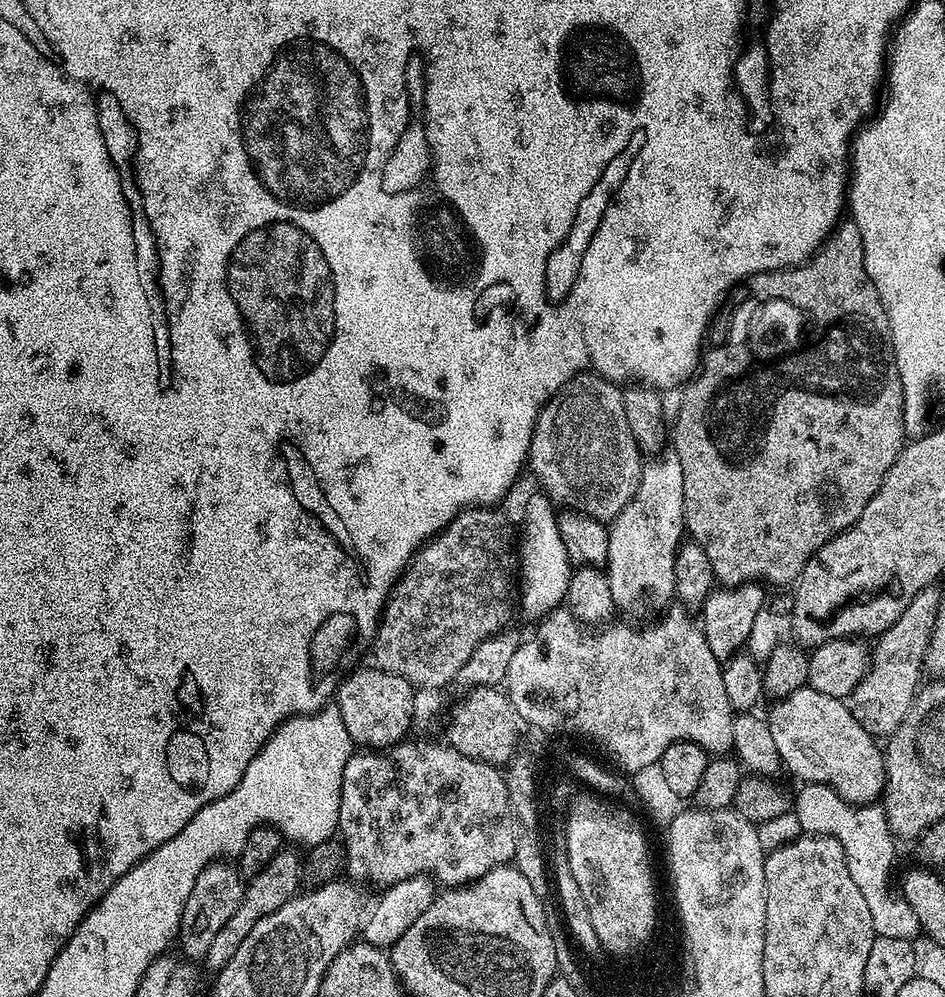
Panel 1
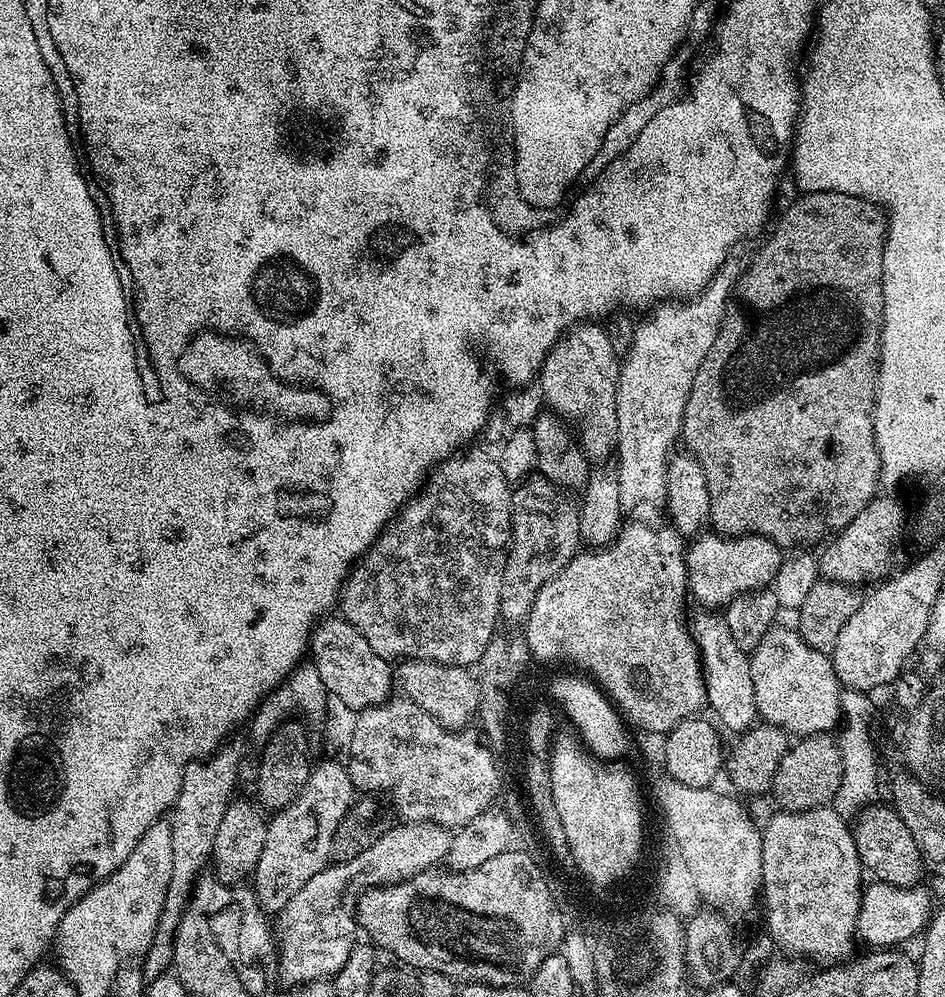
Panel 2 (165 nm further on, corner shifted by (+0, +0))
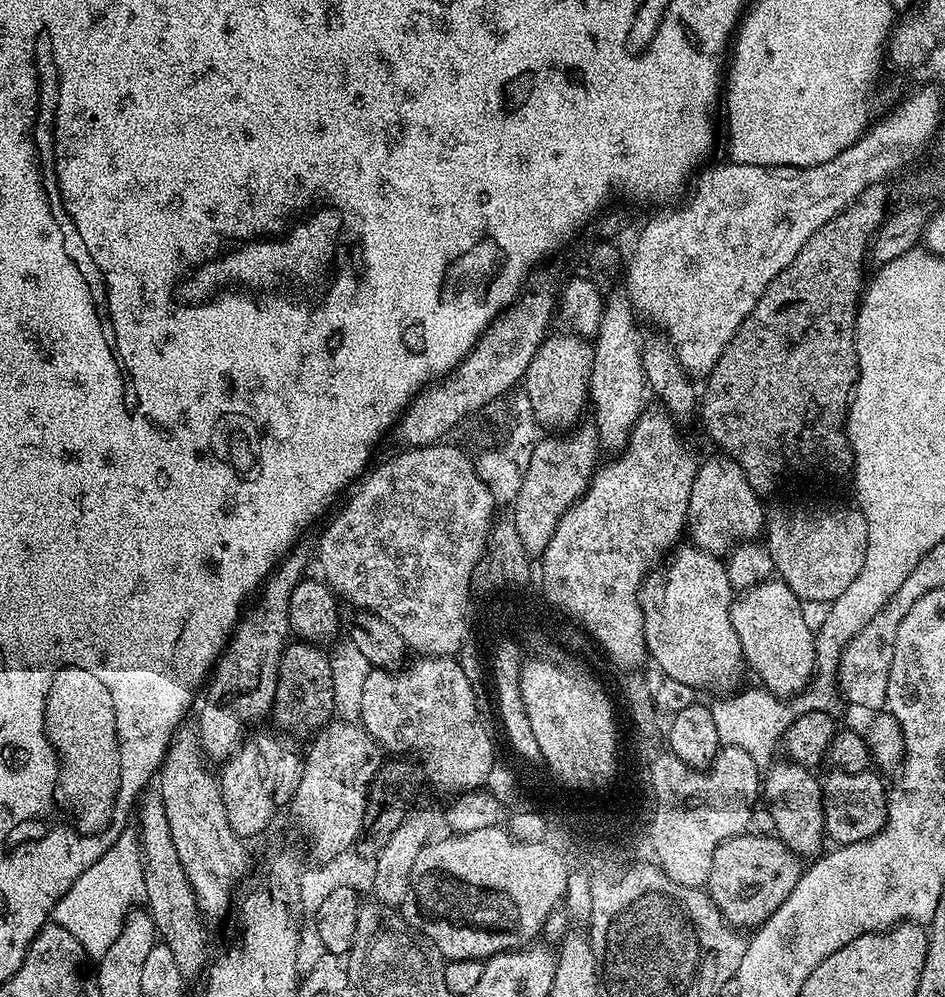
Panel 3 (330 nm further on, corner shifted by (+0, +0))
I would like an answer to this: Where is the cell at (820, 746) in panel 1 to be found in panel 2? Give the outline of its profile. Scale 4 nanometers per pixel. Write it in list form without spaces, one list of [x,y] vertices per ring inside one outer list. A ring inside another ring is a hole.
[[[780,627],[769,628],[762,642],[758,642],[756,649],[750,653],[750,675],[753,678],[754,702],[759,719],[763,723],[774,725],[775,728],[781,728],[782,731],[796,738],[813,736],[819,732],[831,733],[841,721],[840,693],[842,691],[841,682],[832,669],[832,661],[825,653],[807,645],[795,627]]]

